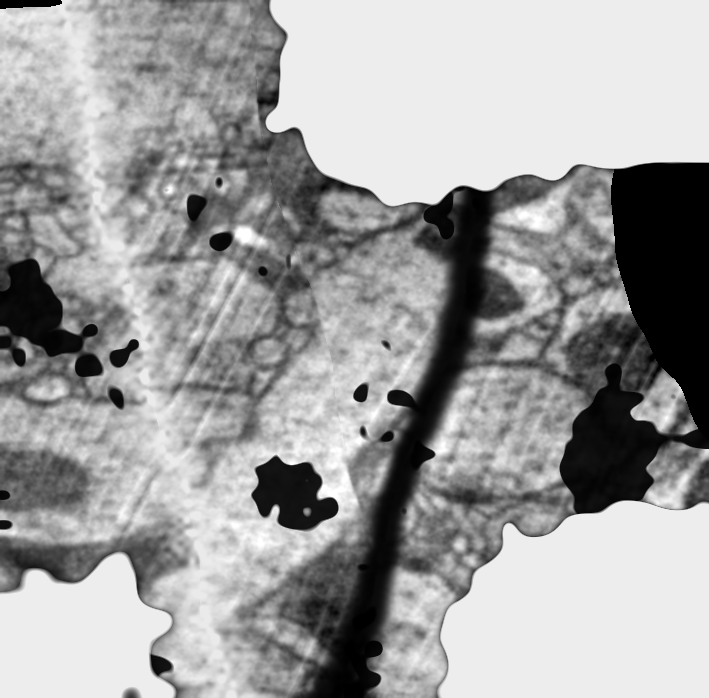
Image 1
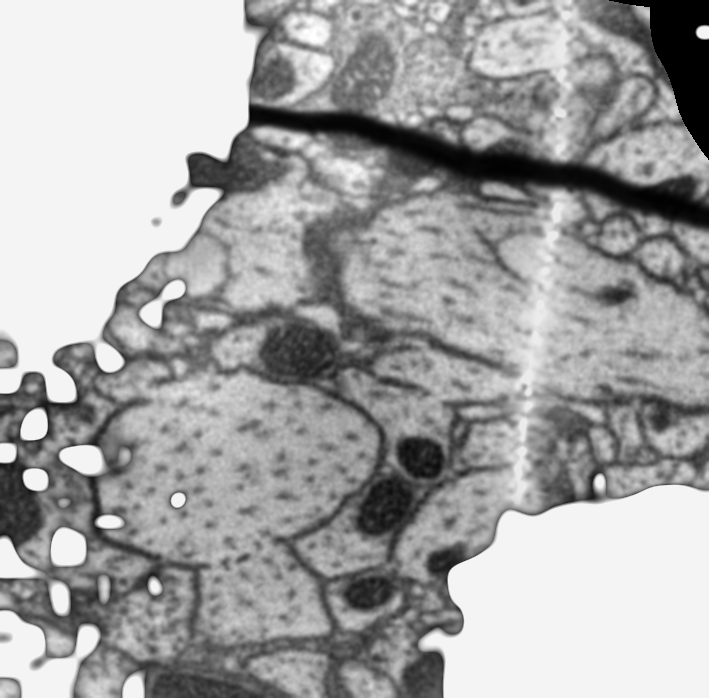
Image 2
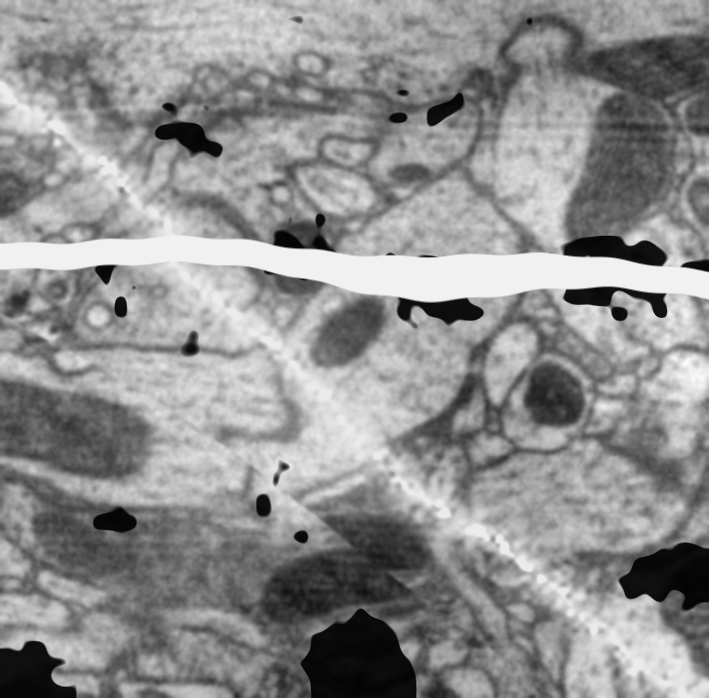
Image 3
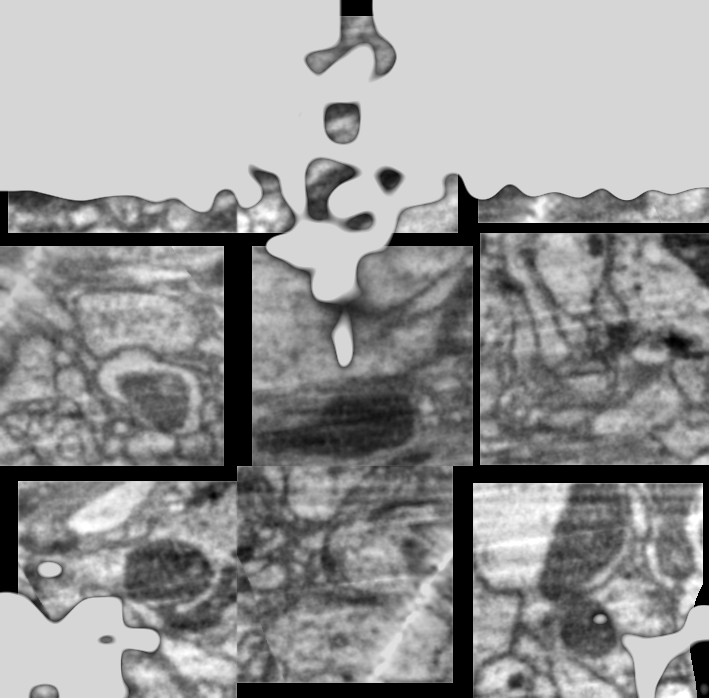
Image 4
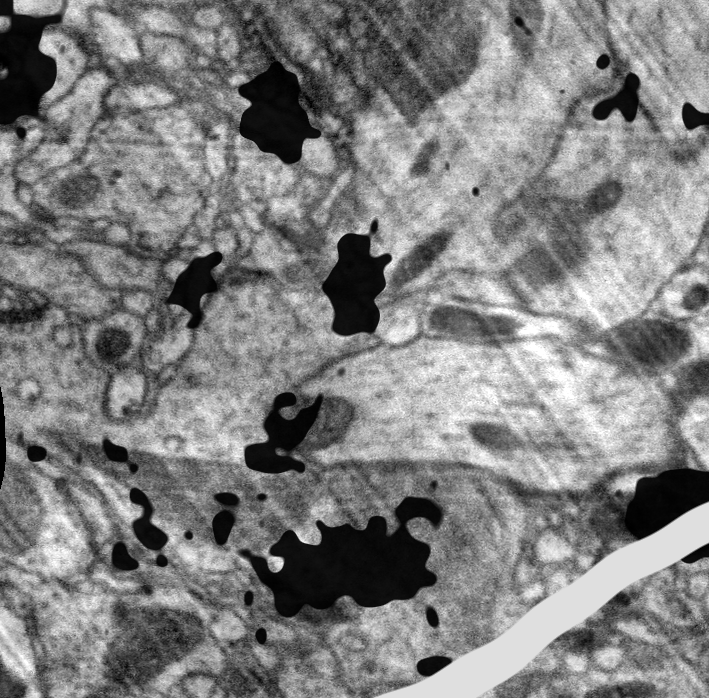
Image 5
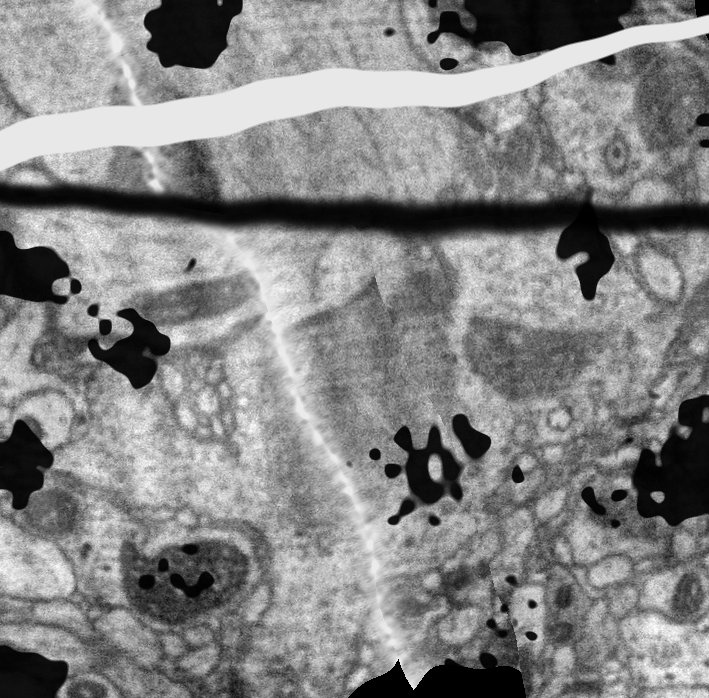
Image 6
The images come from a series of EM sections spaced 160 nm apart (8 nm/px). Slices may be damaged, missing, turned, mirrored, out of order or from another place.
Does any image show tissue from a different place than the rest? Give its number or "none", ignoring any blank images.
2

